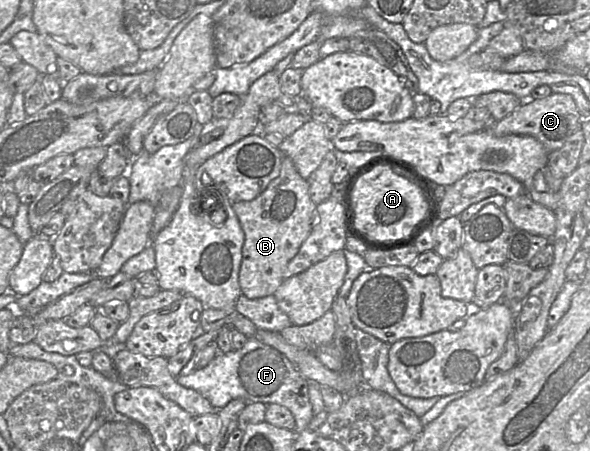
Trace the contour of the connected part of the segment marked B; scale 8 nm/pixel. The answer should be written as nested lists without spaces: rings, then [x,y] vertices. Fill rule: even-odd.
[[[283,156],[279,176],[273,179],[263,192],[251,201],[234,202],[232,207],[245,234],[239,272],[241,293],[248,299],[274,295],[284,281],[283,273],[288,263],[298,253],[315,223],[317,205],[310,198],[308,182],[298,173],[293,161]]]

